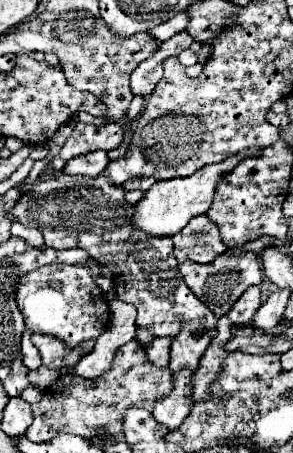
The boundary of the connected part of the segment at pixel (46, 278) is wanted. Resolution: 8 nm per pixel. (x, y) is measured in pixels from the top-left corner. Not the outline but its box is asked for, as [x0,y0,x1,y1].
[16,259,110,347]

